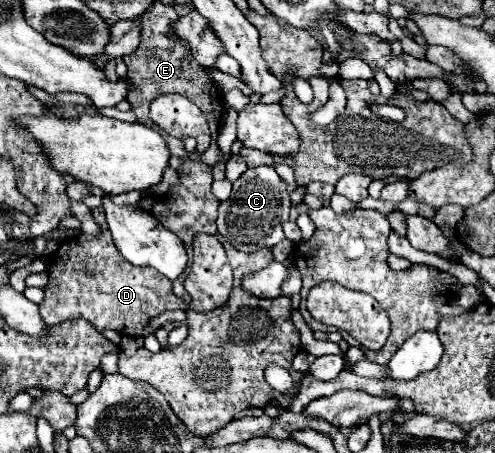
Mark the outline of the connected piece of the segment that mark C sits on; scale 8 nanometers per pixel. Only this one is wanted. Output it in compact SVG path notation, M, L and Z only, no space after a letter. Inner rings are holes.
M262 165L258 167L258 171L248 169L242 177L238 177L232 183L232 193L236 195L236 199L228 199L220 205L216 225L218 225L218 233L226 237L238 251L252 253L286 239L282 231L282 223L288 221L292 203L290 203L288 185L278 177L274 167Z

